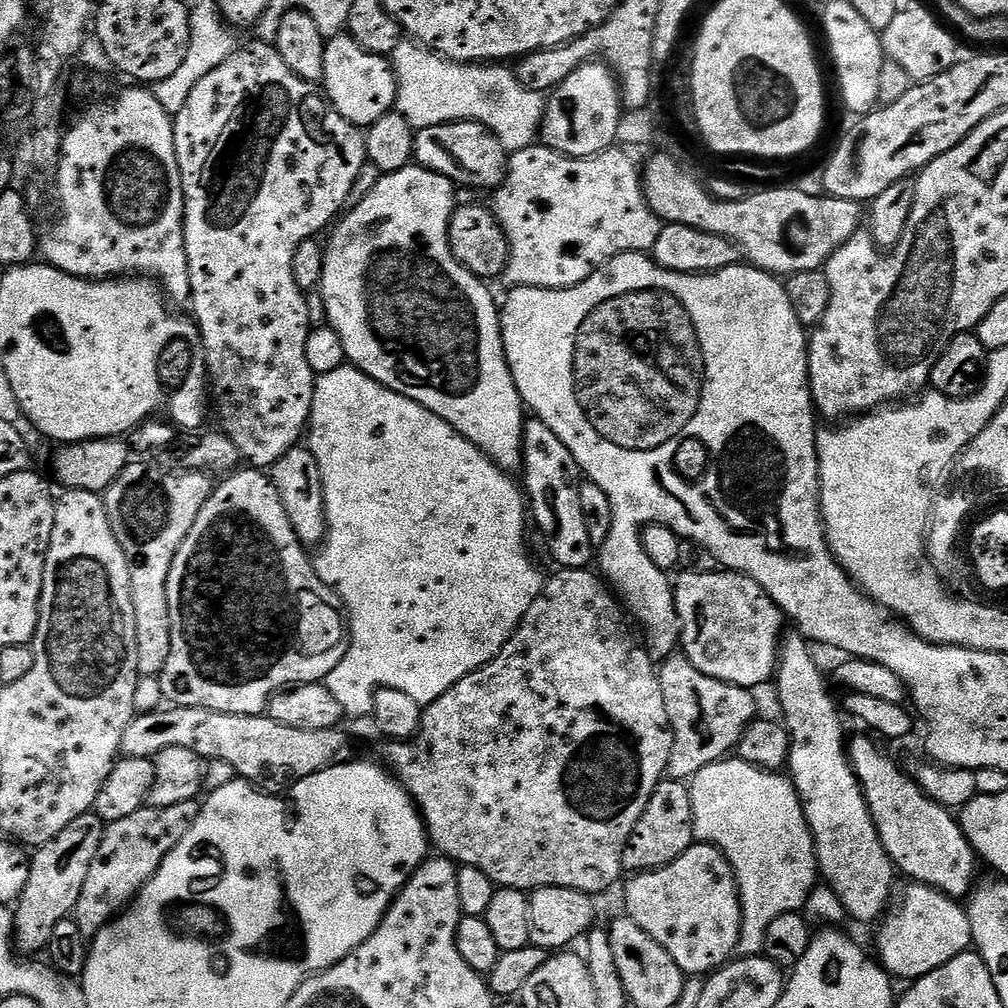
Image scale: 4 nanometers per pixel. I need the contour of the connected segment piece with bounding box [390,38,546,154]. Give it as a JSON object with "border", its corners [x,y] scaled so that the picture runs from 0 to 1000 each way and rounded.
{"border":[[[408,38],[398,39],[397,44],[391,46],[387,63],[393,74],[392,110],[403,117],[410,129],[465,119],[486,128],[505,153],[533,142],[536,123],[540,120],[541,96],[530,89],[522,89],[507,66],[456,63],[453,60],[441,60],[426,48],[415,46]]]}

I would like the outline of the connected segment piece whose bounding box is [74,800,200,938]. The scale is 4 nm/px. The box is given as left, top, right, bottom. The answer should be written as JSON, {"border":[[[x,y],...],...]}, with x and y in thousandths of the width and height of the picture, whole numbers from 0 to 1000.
{"border":[[[194,794],[177,796],[177,800],[164,802],[144,800],[104,820],[101,839],[97,839],[93,859],[89,859],[89,867],[85,867],[85,876],[81,879],[73,906],[74,915],[83,929],[94,929],[135,892],[145,875],[153,871],[169,843],[173,843],[173,839],[185,831],[196,807],[198,798]]]}

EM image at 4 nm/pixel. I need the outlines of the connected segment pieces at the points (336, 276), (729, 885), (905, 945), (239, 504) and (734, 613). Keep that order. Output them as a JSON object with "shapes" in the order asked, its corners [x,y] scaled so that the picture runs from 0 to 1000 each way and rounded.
{"shapes":[[[[406,165],[394,171],[378,174],[374,184],[359,196],[357,202],[348,207],[328,227],[328,230],[330,229],[329,239],[324,239],[323,242],[321,267],[315,289],[322,300],[324,320],[333,328],[335,335],[339,335],[341,352],[348,364],[357,365],[379,383],[415,399],[423,407],[427,407],[435,415],[438,415],[451,429],[462,434],[467,440],[474,442],[474,446],[481,448],[495,464],[508,470],[511,469],[511,464],[513,467],[520,459],[522,406],[519,395],[514,391],[514,383],[510,379],[504,356],[500,350],[494,298],[488,295],[488,290],[484,287],[487,285],[466,268],[462,268],[462,264],[458,264],[448,251],[448,242],[444,238],[444,226],[448,223],[448,211],[454,205],[451,189],[453,190],[453,188],[446,177],[442,177],[438,173],[431,173],[416,165]]],[[[688,835],[669,855],[657,859],[648,865],[632,865],[619,881],[618,904],[626,913],[633,915],[680,966],[694,970],[718,959],[727,951],[730,936],[734,934],[734,880],[730,878],[730,869],[724,855],[706,837]]],[[[905,875],[900,879],[893,894],[891,889],[880,908],[872,914],[873,926],[869,929],[872,955],[882,969],[896,974],[923,966],[923,962],[931,962],[931,958],[942,954],[942,950],[965,939],[962,911],[945,890],[918,877]]],[[[246,462],[241,466],[223,471],[219,476],[222,477],[219,480],[217,477],[211,483],[210,492],[204,498],[204,502],[200,502],[200,510],[196,510],[196,518],[188,522],[188,530],[185,530],[185,538],[181,538],[173,554],[173,562],[169,562],[167,596],[169,597],[171,636],[169,654],[165,656],[165,661],[157,674],[163,686],[164,695],[170,696],[174,701],[206,702],[209,706],[257,710],[265,703],[266,695],[274,688],[295,679],[324,676],[331,661],[335,661],[335,657],[339,657],[339,653],[345,648],[347,624],[343,604],[337,592],[327,581],[323,581],[323,577],[319,577],[319,573],[315,573],[313,559],[292,530],[292,522],[288,522],[288,514],[284,514],[284,506],[280,506],[280,498],[276,494],[276,486],[270,480],[269,471]]],[[[679,565],[670,572],[669,584],[672,609],[675,610],[677,647],[689,663],[704,673],[712,673],[721,679],[743,685],[750,685],[753,679],[761,675],[763,678],[769,672],[780,612],[774,602],[758,588],[756,581],[752,581],[752,577],[743,571],[721,565]]]]}

